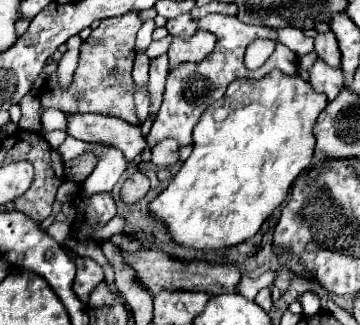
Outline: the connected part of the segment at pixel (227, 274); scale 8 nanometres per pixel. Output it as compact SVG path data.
M138 250L138 252L122 252L124 262L134 270L136 280L142 288L146 288L152 298L158 296L158 292L168 290L186 290L186 292L210 292L210 294L226 294L234 292L236 284L240 282L240 270L232 264L206 264L206 262L190 262L182 264L170 256L166 256L160 250Z

